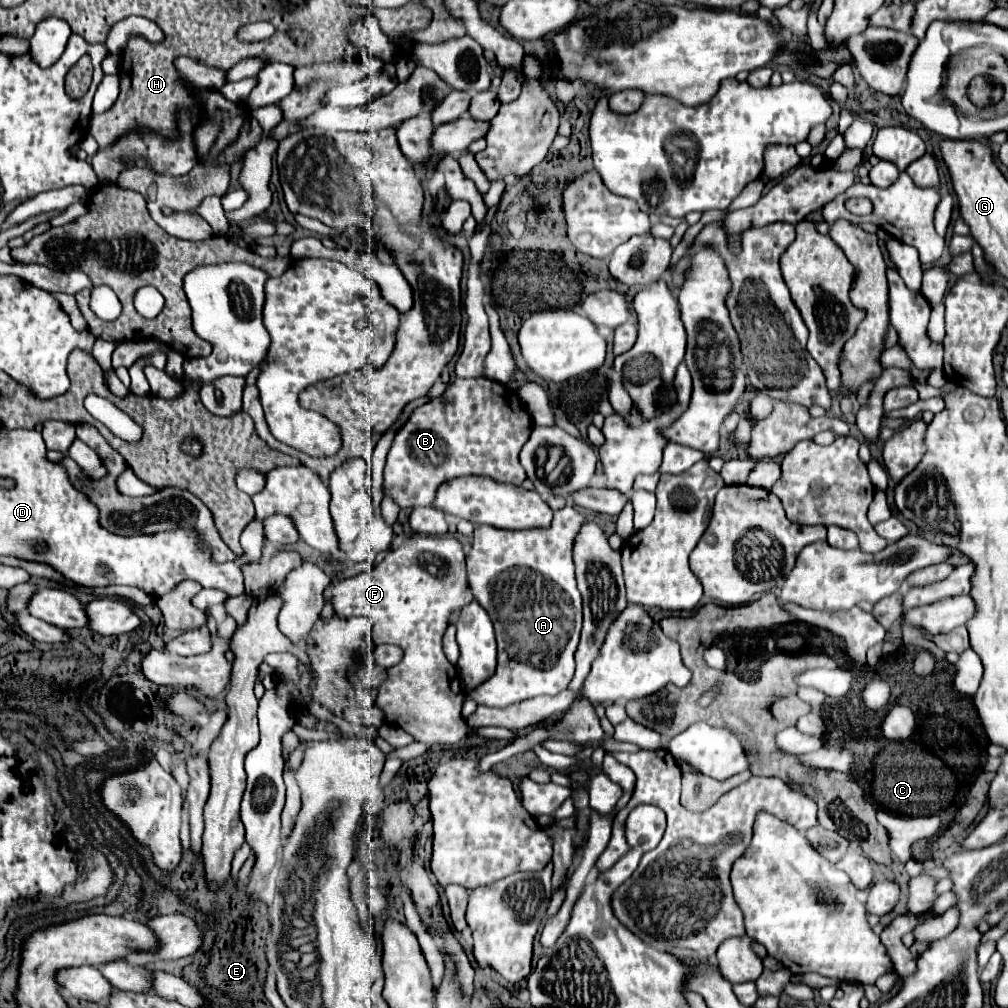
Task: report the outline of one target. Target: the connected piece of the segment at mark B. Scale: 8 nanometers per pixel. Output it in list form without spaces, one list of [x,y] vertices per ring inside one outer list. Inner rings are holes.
[[[456,379],[448,389],[414,409],[408,423],[396,433],[392,449],[384,467],[384,493],[388,493],[400,507],[432,505],[438,485],[464,475],[486,475],[498,483],[520,485],[526,473],[518,461],[522,445],[532,433],[530,415],[514,389],[492,379]]]

